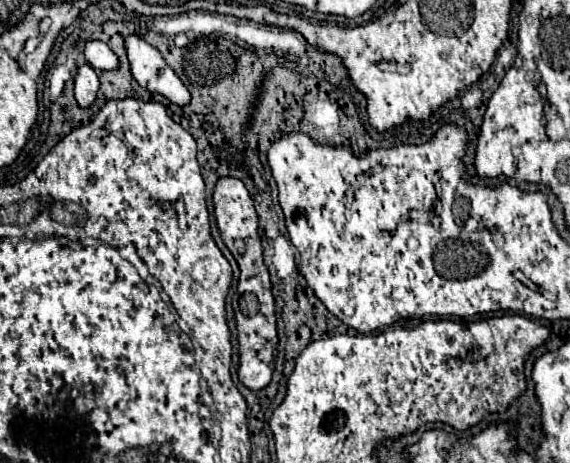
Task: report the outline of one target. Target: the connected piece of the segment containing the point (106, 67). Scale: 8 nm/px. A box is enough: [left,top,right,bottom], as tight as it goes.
[86,41,118,71]

